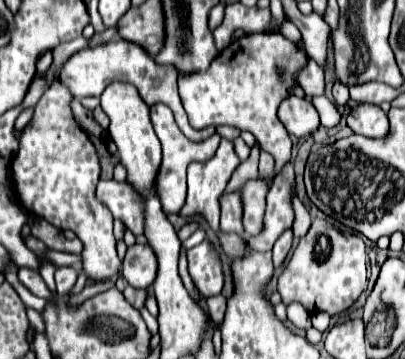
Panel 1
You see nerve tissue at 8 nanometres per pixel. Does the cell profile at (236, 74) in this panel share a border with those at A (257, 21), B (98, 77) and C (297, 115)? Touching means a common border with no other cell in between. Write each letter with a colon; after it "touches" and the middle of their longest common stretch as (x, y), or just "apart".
A: touches (253, 32)
B: touches (185, 110)
C: touches (279, 117)

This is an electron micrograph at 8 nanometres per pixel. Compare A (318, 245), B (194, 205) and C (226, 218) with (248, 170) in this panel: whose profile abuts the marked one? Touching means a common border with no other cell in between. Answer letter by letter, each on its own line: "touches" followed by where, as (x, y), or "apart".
A: apart
B: touches (230, 178)
C: touches (231, 191)

